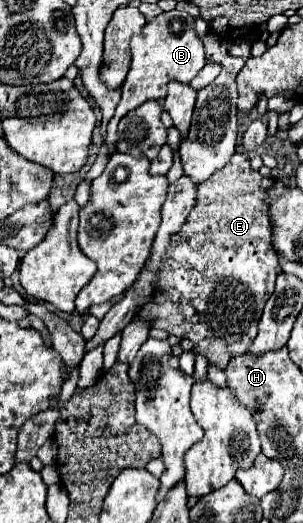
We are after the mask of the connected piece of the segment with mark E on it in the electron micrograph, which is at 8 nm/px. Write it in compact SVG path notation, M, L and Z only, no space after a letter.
M235 153L223 169L213 173L207 183L201 183L195 207L191 209L185 225L171 235L165 249L165 261L157 277L153 301L137 315L153 317L155 327L169 331L171 335L191 339L197 353L205 355L211 365L221 369L227 367L233 355L251 347L257 335L261 311L271 297L275 277L281 273L277 253L271 245L269 205L265 203L267 189L273 183L273 177L261 177L259 171L253 171L249 157L241 153Z

